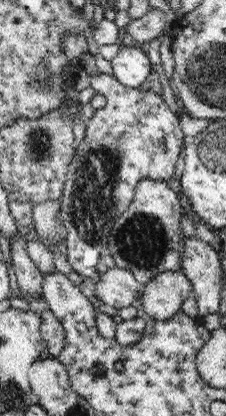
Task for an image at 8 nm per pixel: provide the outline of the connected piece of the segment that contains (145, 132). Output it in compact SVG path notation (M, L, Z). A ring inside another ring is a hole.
M97 74L90 78L91 86L98 94L106 96L107 103L103 109L97 109L95 116L86 126L85 136L74 152L68 166L65 186L61 200L60 219L66 228L65 245L68 262L83 279L97 280L99 277L97 263L107 250L111 236L112 224L131 205L137 183L146 178L155 181L171 181L175 175L175 164L183 152L185 145L180 117L175 114L161 95L152 91L131 89L122 85L109 74Z

